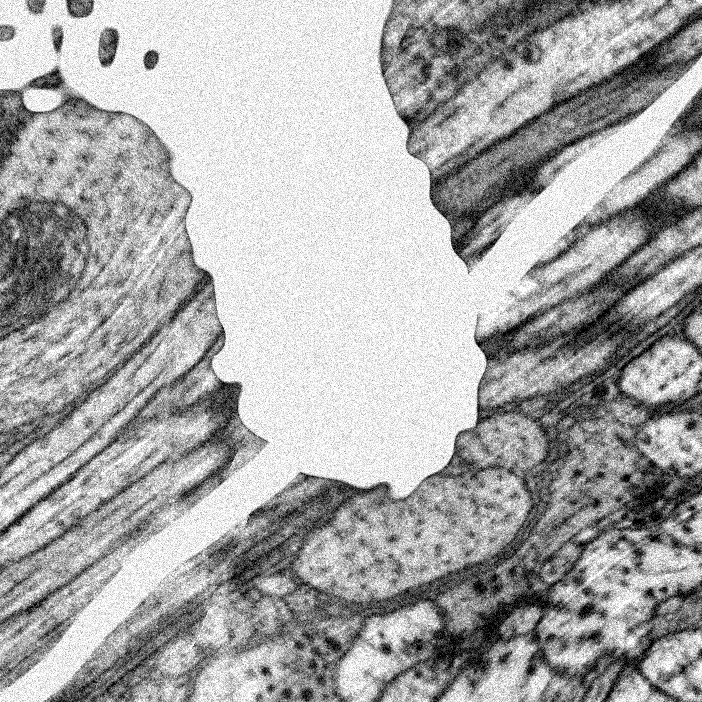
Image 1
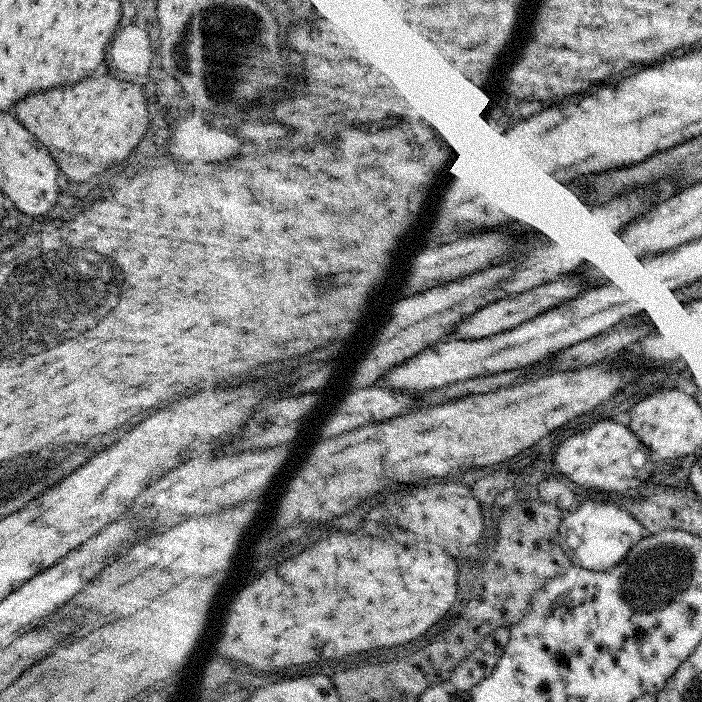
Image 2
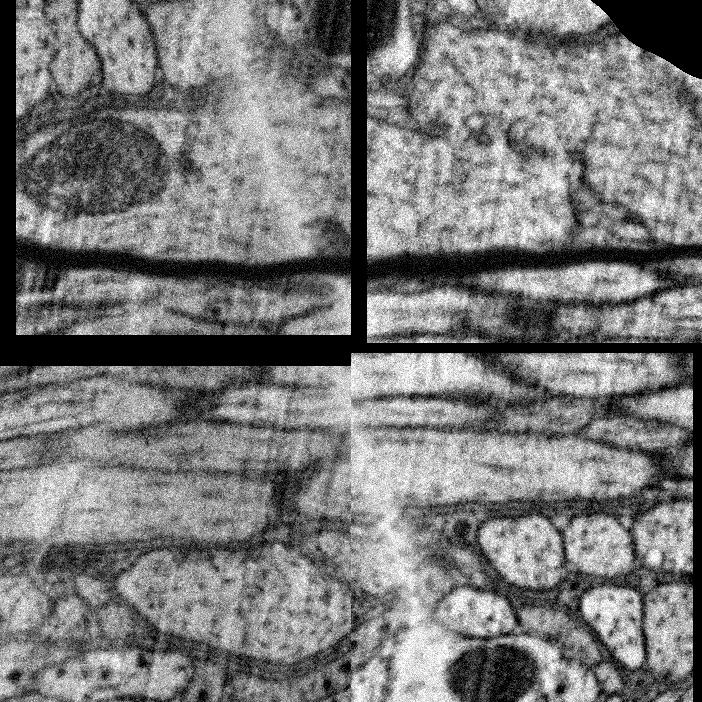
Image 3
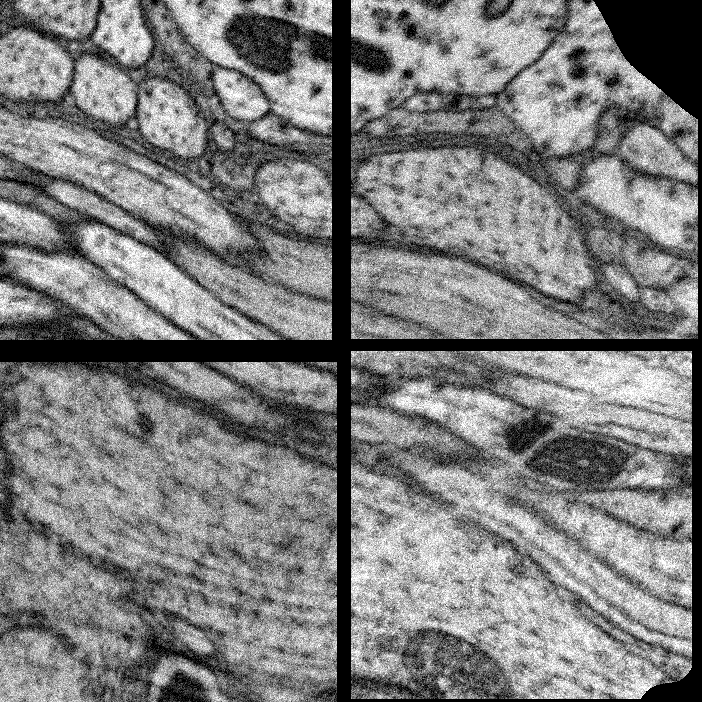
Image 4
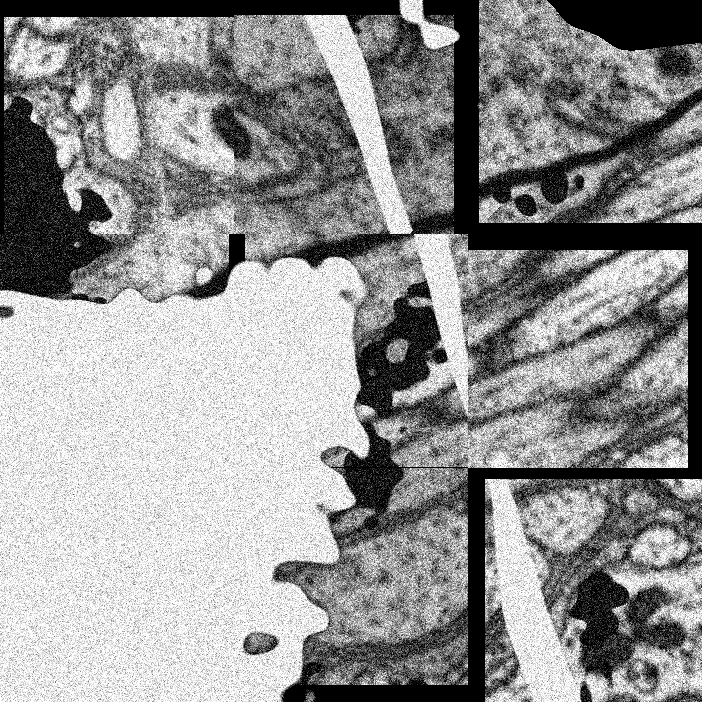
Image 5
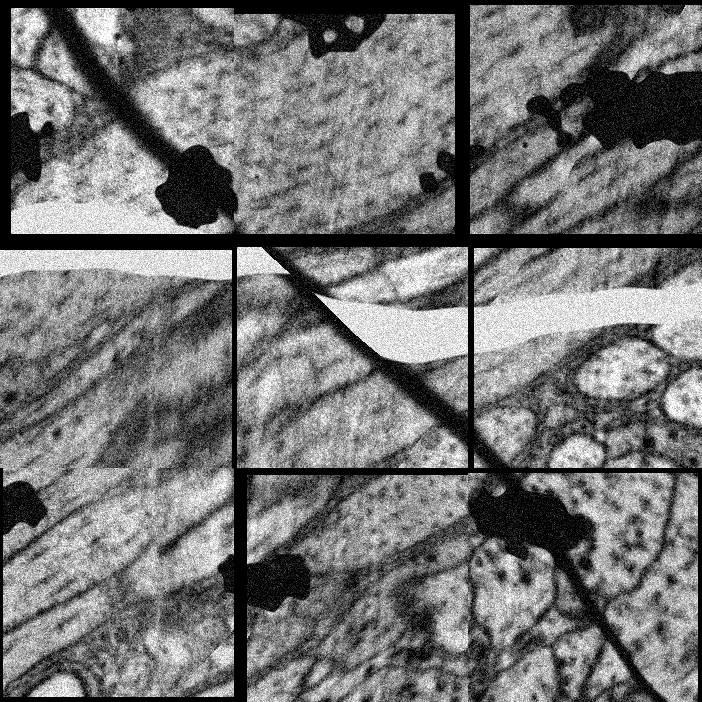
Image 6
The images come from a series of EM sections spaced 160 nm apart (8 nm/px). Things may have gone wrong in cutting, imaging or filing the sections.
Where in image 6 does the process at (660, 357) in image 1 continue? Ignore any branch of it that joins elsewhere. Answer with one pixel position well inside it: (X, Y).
(629, 370)

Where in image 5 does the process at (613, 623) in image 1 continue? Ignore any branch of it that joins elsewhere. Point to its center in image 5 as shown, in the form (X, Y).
(701, 608)

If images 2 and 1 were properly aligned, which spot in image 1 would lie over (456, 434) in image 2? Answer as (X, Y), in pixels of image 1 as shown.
(532, 363)

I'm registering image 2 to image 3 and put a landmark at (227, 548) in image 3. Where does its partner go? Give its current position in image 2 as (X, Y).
(305, 558)

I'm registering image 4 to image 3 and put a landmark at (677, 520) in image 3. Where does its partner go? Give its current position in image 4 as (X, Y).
(29, 89)

